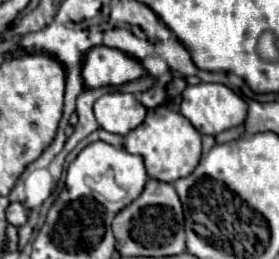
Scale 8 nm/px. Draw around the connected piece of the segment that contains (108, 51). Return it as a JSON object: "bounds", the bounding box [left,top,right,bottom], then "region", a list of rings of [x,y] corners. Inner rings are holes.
{"bounds":[82,46,144,88],"region":[[[96,46],[84,54],[82,80],[90,88],[100,88],[110,84],[118,86],[136,80],[142,74],[144,74],[142,64],[116,48]]]}

